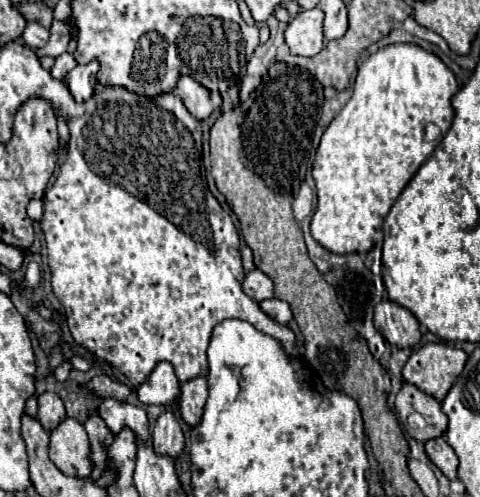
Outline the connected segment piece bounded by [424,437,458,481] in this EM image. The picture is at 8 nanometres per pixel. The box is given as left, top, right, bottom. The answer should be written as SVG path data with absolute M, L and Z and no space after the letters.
M444 437L432 439L424 445L428 457L432 459L432 463L450 479L456 481L456 469L458 469L458 457L454 453L454 449L444 441Z

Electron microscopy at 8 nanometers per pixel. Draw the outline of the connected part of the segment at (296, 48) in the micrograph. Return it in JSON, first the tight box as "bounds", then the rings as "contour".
{"bounds":[284,7,324,57],"contour":[[[314,7],[310,11],[300,11],[284,33],[286,45],[290,47],[292,55],[300,57],[314,57],[324,49],[324,33],[322,33],[324,11]]]}

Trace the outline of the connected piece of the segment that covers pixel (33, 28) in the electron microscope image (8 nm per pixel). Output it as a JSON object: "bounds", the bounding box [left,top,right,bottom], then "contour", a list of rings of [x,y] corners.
{"bounds":[22,21,48,49],"contour":[[[30,21],[30,23],[26,25],[24,33],[22,33],[22,39],[24,39],[24,43],[26,43],[28,47],[40,49],[40,47],[44,47],[44,45],[48,43],[48,31],[46,31],[42,25]]]}

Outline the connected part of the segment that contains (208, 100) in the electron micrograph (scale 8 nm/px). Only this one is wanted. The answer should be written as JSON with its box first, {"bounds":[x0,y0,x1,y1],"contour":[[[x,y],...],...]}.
{"bounds":[176,77,222,119],"contour":[[[180,77],[180,81],[176,83],[176,95],[184,101],[186,109],[196,119],[206,119],[210,113],[222,105],[222,97],[219,92],[208,91],[192,77]]]}

